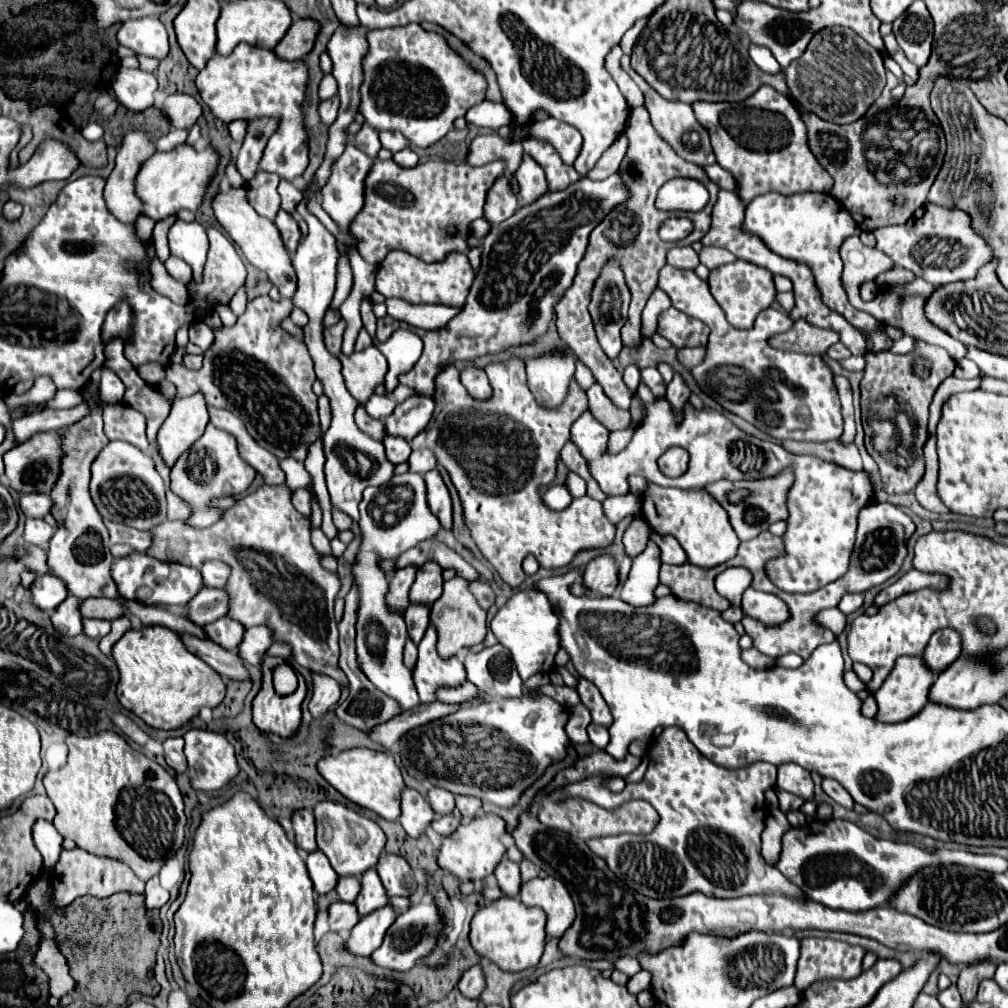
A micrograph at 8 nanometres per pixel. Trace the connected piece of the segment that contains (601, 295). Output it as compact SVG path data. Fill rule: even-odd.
M614 262L602 270L594 284L590 314L602 350L614 360L622 350L620 328L626 322L626 282Z

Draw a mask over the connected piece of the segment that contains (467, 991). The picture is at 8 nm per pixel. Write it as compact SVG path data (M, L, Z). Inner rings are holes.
M476 964L462 974L462 978L458 982L458 988L462 990L462 994L466 998L478 998L484 992L484 984L486 984L484 970L482 970L480 964Z

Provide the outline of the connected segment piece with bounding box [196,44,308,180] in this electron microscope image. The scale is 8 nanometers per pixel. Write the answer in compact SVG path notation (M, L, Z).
M238 44L228 56L214 54L206 68L200 70L196 86L212 114L226 125L237 119L248 120L260 116L279 118L280 126L268 140L260 168L286 180L294 180L304 174L308 166L308 144L302 110L308 88L308 66L304 60L288 62L278 58L274 50Z

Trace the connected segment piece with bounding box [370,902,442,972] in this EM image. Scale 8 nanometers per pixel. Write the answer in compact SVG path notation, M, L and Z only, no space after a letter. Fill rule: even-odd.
M420 902L416 906L410 906L406 912L402 912L396 918L396 924L392 924L392 928L388 928L382 946L370 958L380 968L408 972L412 966L416 966L416 962L422 956L426 956L434 948L436 934L440 932L440 928L442 928L440 926L440 914L432 902Z

